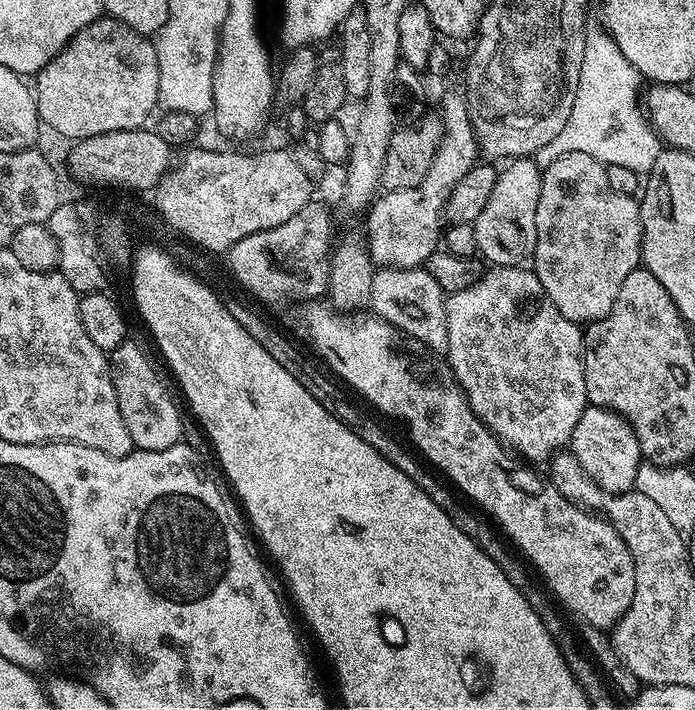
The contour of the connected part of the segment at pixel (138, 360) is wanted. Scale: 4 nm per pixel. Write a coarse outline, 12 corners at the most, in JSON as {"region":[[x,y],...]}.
{"region":[[134,340],[108,356],[122,422],[141,452],[181,443],[167,386]]}

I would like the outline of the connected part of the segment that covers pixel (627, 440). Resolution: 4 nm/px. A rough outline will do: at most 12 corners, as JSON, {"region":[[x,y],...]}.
{"region":[[585,408],[570,451],[611,493],[633,491],[642,457],[624,416]]}

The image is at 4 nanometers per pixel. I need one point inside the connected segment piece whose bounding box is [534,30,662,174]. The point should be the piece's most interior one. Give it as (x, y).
(607, 122)

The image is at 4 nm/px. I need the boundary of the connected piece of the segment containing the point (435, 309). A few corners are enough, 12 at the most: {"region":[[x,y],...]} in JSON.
{"region":[[380,268],[371,311],[417,345],[448,350],[445,299],[428,269]]}

